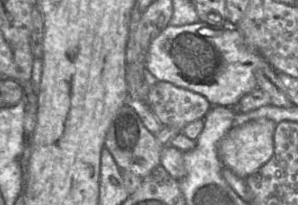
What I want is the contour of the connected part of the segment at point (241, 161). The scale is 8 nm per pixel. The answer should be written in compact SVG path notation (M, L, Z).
M260 118L232 127L218 146L222 165L245 180L272 157L276 125Z

